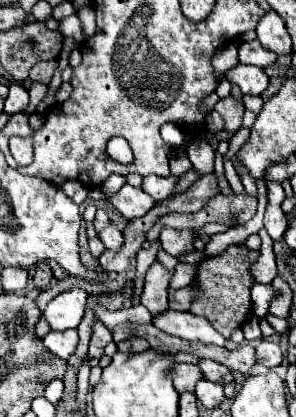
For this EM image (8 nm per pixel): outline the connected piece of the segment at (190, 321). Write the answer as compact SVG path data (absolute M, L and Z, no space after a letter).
M168 310L168 314L160 314L160 318L154 318L152 322L156 328L188 342L202 342L202 344L214 344L214 346L226 344L226 338L218 334L206 318L194 316L190 312Z

